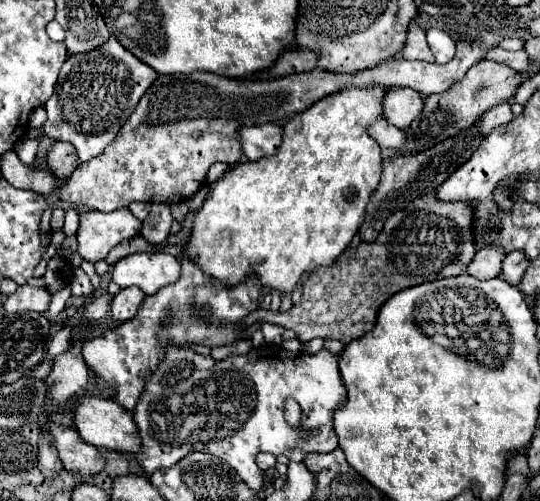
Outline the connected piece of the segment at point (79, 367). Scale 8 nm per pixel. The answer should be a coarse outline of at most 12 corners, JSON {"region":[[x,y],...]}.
{"region":[[81,341],[55,357],[51,401],[63,405],[89,381]]}

